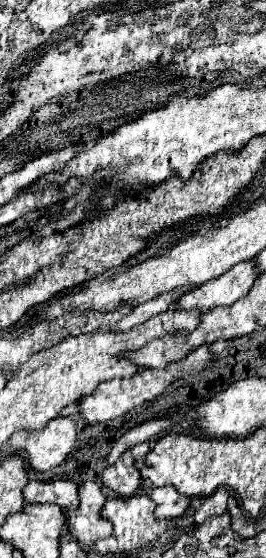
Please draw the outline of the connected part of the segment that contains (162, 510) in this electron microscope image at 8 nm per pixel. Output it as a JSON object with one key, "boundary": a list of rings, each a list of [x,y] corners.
{"boundary":[[[164,485],[160,489],[152,489],[152,493],[148,497],[156,503],[156,517],[158,519],[176,519],[190,505],[190,497],[180,495],[176,491],[176,487],[168,487],[168,485]]]}

